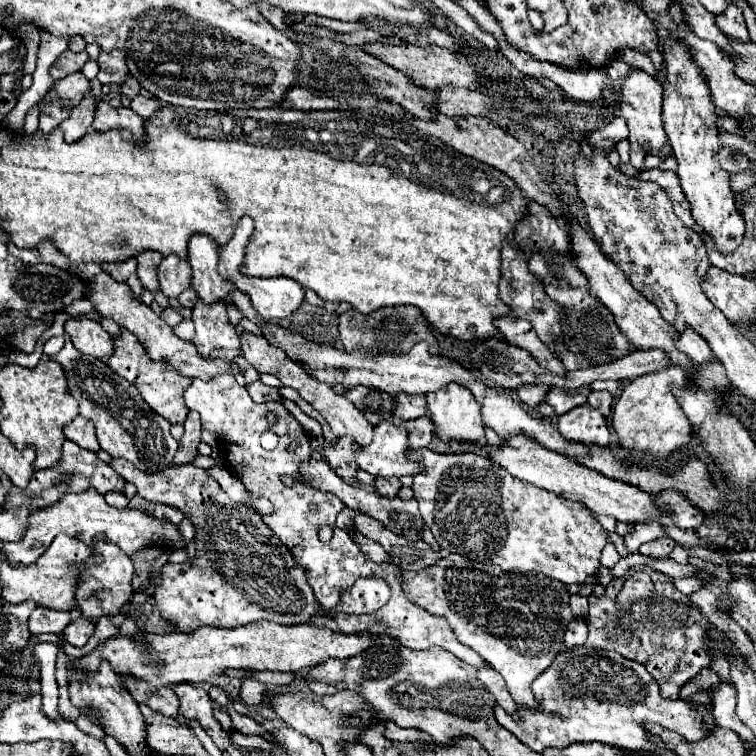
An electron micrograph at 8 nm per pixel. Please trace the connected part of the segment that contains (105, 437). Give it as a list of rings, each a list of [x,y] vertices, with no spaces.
[[[66,341],[64,349],[56,355],[56,361],[66,371],[68,389],[80,405],[80,415],[94,423],[98,443],[106,453],[130,461],[144,473],[158,473],[172,465],[178,441],[170,435],[170,423],[148,407],[132,383],[110,371],[100,359],[80,355],[70,341]]]

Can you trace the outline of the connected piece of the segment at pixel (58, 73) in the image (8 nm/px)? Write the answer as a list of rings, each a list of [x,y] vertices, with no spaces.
[[[64,51],[58,61],[52,65],[50,73],[54,79],[62,79],[70,73],[76,73],[76,71],[82,71],[84,63],[88,61],[88,53],[82,51],[82,53],[72,53],[72,51]]]

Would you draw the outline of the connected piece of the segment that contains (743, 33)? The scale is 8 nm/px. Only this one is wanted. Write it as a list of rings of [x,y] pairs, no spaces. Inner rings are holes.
[[[728,5],[724,13],[716,15],[716,25],[718,25],[728,37],[734,37],[734,39],[744,41],[744,43],[750,41],[750,35],[748,35],[744,17],[742,17],[742,11],[740,11],[736,5]]]

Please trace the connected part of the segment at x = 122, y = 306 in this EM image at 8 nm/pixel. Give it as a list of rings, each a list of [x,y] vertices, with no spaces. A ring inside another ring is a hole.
[[[50,241],[38,243],[38,247],[34,247],[32,251],[20,251],[20,259],[26,265],[28,263],[34,265],[34,263],[46,263],[48,261],[52,265],[62,265],[62,269],[74,271],[76,275],[82,275],[82,279],[90,281],[90,295],[88,295],[88,299],[94,305],[94,309],[100,311],[102,317],[114,319],[120,327],[124,327],[132,335],[136,335],[136,339],[144,345],[144,349],[146,349],[146,353],[148,353],[150,359],[164,361],[178,375],[196,377],[196,379],[202,379],[202,381],[210,381],[210,379],[214,379],[216,375],[222,375],[222,373],[232,373],[232,375],[242,373],[236,363],[228,363],[224,359],[202,357],[198,353],[198,349],[190,341],[184,341],[184,339],[176,337],[174,329],[170,325],[166,325],[164,319],[160,319],[148,305],[144,305],[142,301],[134,303],[134,299],[130,299],[130,291],[126,291],[126,285],[114,281],[106,271],[102,271],[102,267],[98,263],[72,263],[68,257],[64,257],[62,253],[58,253],[58,249]]]

